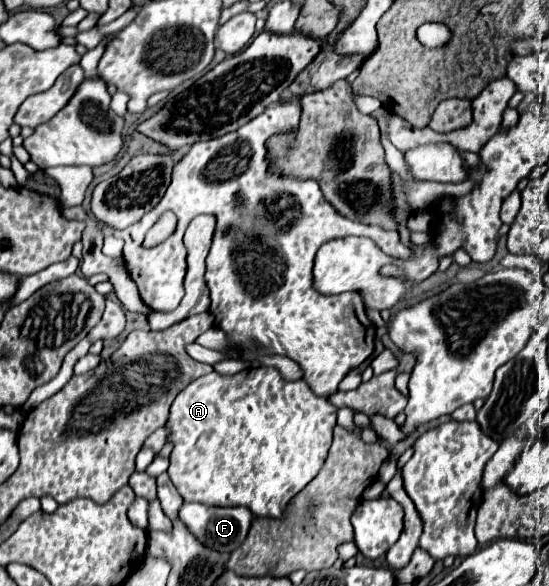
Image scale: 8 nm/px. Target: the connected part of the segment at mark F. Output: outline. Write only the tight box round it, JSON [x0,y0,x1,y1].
[181,503,253,553]

